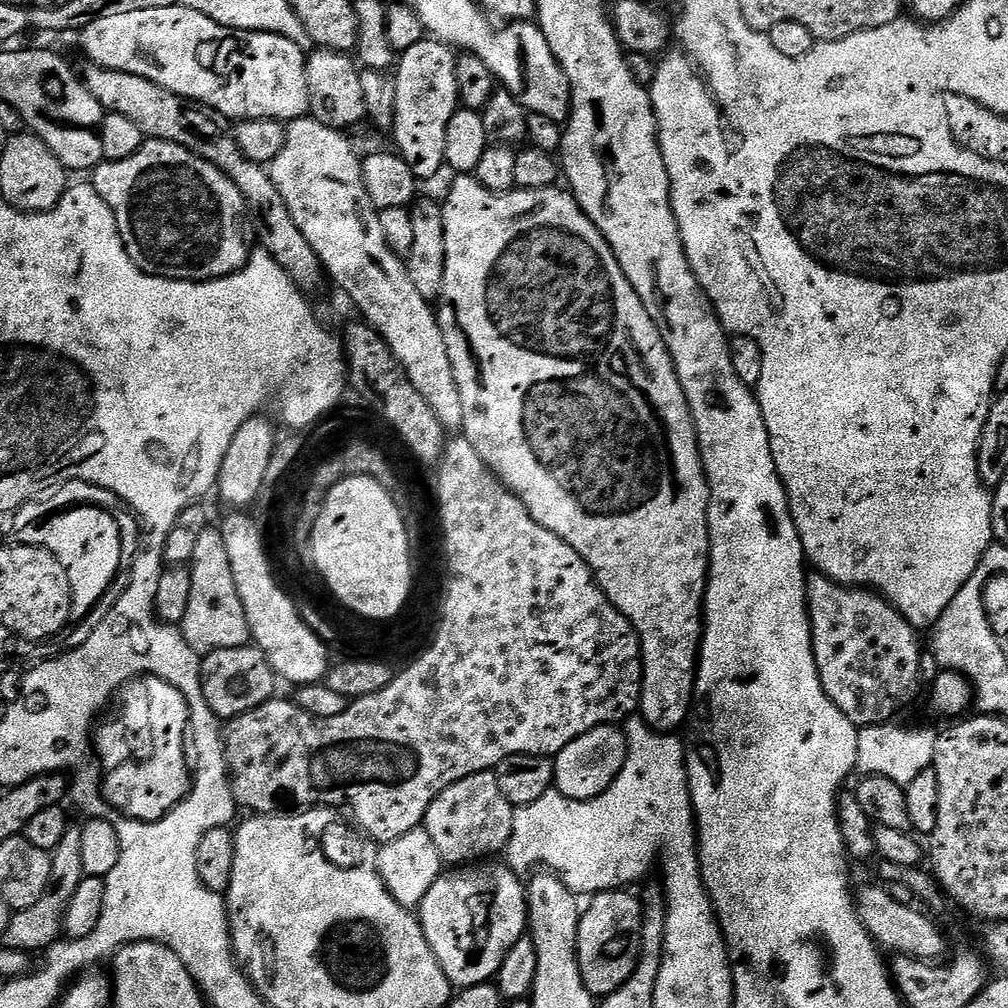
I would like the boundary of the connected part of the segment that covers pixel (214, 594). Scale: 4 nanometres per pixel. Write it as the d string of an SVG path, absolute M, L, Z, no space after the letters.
M210 526L198 538L190 561L190 606L186 606L186 618L182 631L186 642L195 652L207 654L223 648L243 648L252 640L252 631L230 570L230 554L226 554L226 542L219 527Z

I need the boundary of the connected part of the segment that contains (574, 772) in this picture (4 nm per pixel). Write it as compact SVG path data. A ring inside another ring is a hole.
M601 724L582 734L554 758L554 788L571 800L593 800L618 778L628 757L628 738L619 727Z

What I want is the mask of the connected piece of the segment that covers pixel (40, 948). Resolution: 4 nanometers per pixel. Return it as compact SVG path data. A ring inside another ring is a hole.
M69 826L62 842L58 842L58 846L50 855L52 857L52 882L48 886L48 892L42 898L38 898L34 906L9 915L8 925L2 933L2 944L5 948L13 948L29 954L35 954L35 952L40 954L61 939L70 900L74 898L74 890L78 890L78 886L85 878L82 866L82 827Z

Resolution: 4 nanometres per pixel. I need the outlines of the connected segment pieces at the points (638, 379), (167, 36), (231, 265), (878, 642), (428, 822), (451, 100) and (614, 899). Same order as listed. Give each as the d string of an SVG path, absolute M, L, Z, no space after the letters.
M460 174L455 177L456 181L448 188L448 197L442 200L444 210L444 225L446 226L446 270L444 271L444 281L442 290L438 297L438 307L435 309L436 321L440 323L440 329L446 342L446 354L450 354L450 366L454 370L454 382L458 382L458 394L462 394L462 414L464 415L464 426L462 435L468 439L470 446L478 450L482 462L494 475L505 484L509 490L516 493L516 497L526 506L526 510L538 521L546 530L558 534L571 548L580 555L588 567L592 569L596 582L601 590L608 595L608 600L624 617L632 623L632 628L636 636L640 639L640 651L644 661L644 685L640 687L640 707L639 715L643 716L650 727L658 732L672 734L677 731L676 727L683 725L689 719L692 707L692 689L696 687L696 666L700 654L700 638L702 635L702 613L704 610L704 591L708 589L708 480L704 477L704 464L700 461L700 443L696 440L696 423L692 420L692 411L688 405L686 394L682 390L682 382L676 373L674 362L668 353L666 342L654 326L646 306L638 298L636 291L630 286L626 274L620 269L620 264L616 261L616 256L612 253L612 248L606 242L606 238L590 222L588 215L580 209L580 203L576 201L571 191L565 190L560 186L543 188L542 190L526 190L516 188L511 192L491 192L489 188L482 187L472 174Z
M178 2L174 6L162 6L158 10L134 10L130 14L114 14L110 18L98 18L98 22L90 22L83 32L79 33L80 48L89 57L91 63L97 64L99 68L109 68L115 72L125 72L126 74L136 74L138 78L146 78L182 98L192 100L195 104L205 104L214 110L218 110L222 115L227 116L233 122L241 120L279 120L281 122L291 122L299 120L309 111L310 101L308 99L308 87L306 86L306 70L304 62L306 59L305 49L299 48L290 38L282 38L273 32L241 32L235 28L227 28L218 22L211 20L206 14L198 10L189 8L187 3Z
M145 139L143 146L130 158L101 162L91 173L90 183L98 190L98 194L106 202L106 206L110 206L110 210L118 222L118 234L126 246L126 254L130 254L133 262L148 276L161 276L167 280L199 280L201 282L217 280L223 276L239 272L249 258L250 247L248 248L248 240L244 237L244 216L246 220L249 210L238 186L234 186L234 182L230 182L230 178L226 178L226 174L222 174L219 164L211 164L208 160L203 160L198 154L194 154L174 142Z
M812 574L807 577L808 581L808 617L812 623L812 649L814 650L814 658L818 666L818 674L822 686L826 690L826 694L834 701L842 710L842 714L846 714L846 718L850 718L850 722L854 722L861 729L869 728L872 725L887 725L916 695L920 692L920 640L917 629L913 628L912 623L899 612L892 603L879 592L868 586L849 586L840 584L837 580L830 579L829 576L823 574Z
M495 771L479 772L470 774L466 778L454 782L446 790L442 790L442 794L438 794L438 798L434 798L430 810L426 810L422 827L430 834L441 861L445 865L468 866L473 862L484 862L489 858L499 857L496 855L499 852L501 855L507 849L512 837L513 811L514 806L506 798L506 794L502 794L502 789L498 786Z
M425 38L418 46L402 53L395 69L396 77L396 136L399 155L414 170L417 181L424 182L436 176L445 167L446 126L458 111L460 95L456 81L457 57L453 49L439 40Z
M628 890L597 892L583 909L578 926L578 962L584 985L592 991L593 997L603 998L618 990L630 978L640 960L640 931L642 930L642 910L639 899Z

